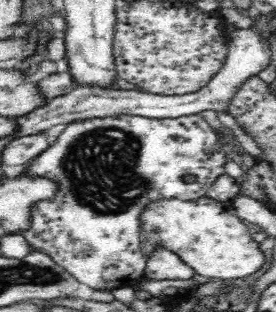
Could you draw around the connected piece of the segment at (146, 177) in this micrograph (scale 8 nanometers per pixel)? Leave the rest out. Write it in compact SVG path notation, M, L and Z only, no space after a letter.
M112 114L112 116L94 116L90 118L78 118L68 122L64 130L57 136L54 144L44 150L42 155L35 157L30 166L21 173L20 176L27 178L48 178L58 185L58 190L52 198L46 200L38 200L31 207L30 226L26 230L20 230L26 240L33 245L33 248L38 251L45 252L50 255L56 264L70 271L70 274L82 284L88 285L95 290L102 289L117 289L120 287L131 287L137 280L144 277L147 260L142 255L140 249L140 218L143 209L149 206L152 200L156 198L177 198L183 201L194 200L200 196L204 196L208 192L208 188L212 183L224 172L224 164L226 164L226 153L229 149L226 148L224 140L219 131L216 131L204 121L200 115L190 114L188 116L180 116L178 118L148 118L146 116L138 116L136 114Z

